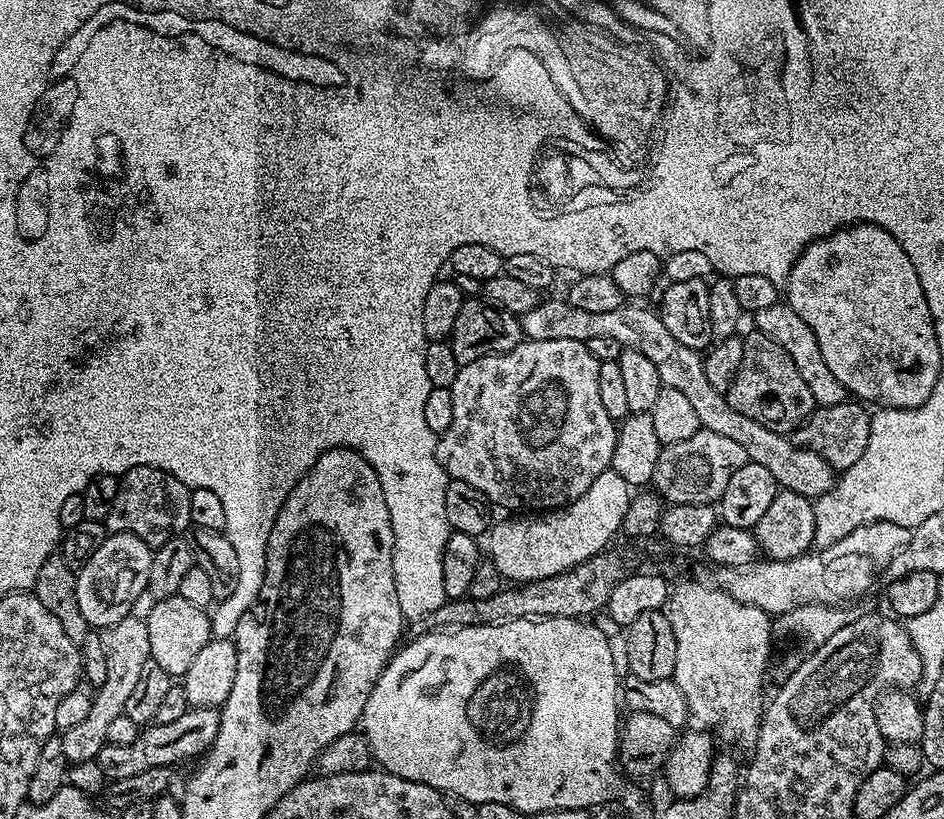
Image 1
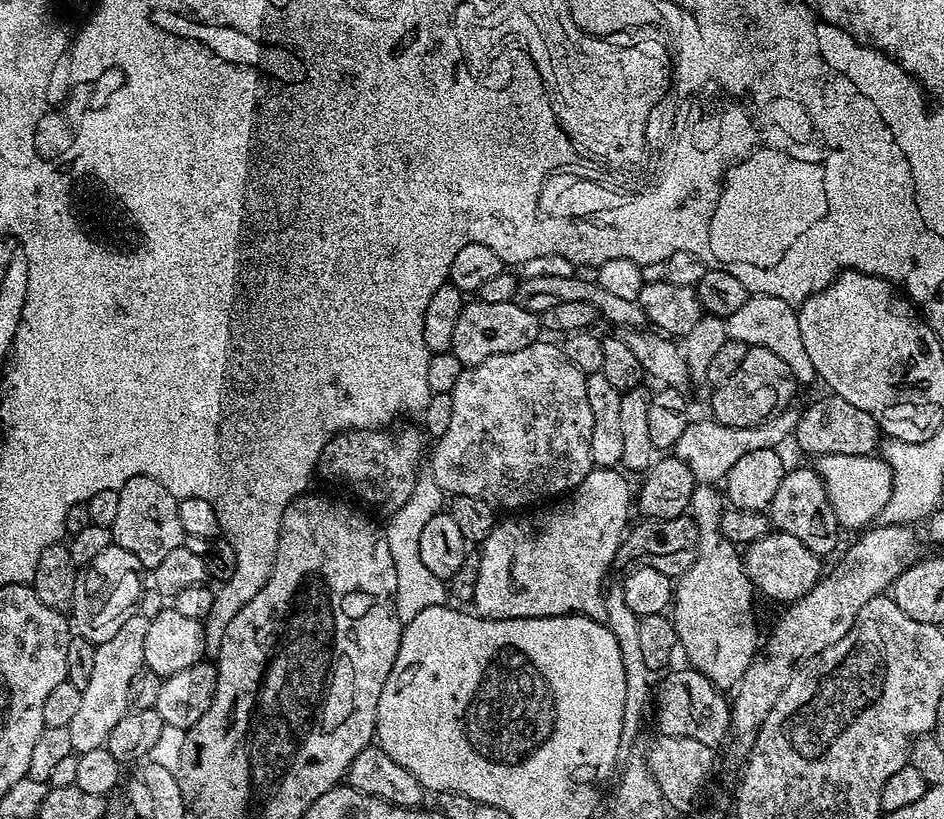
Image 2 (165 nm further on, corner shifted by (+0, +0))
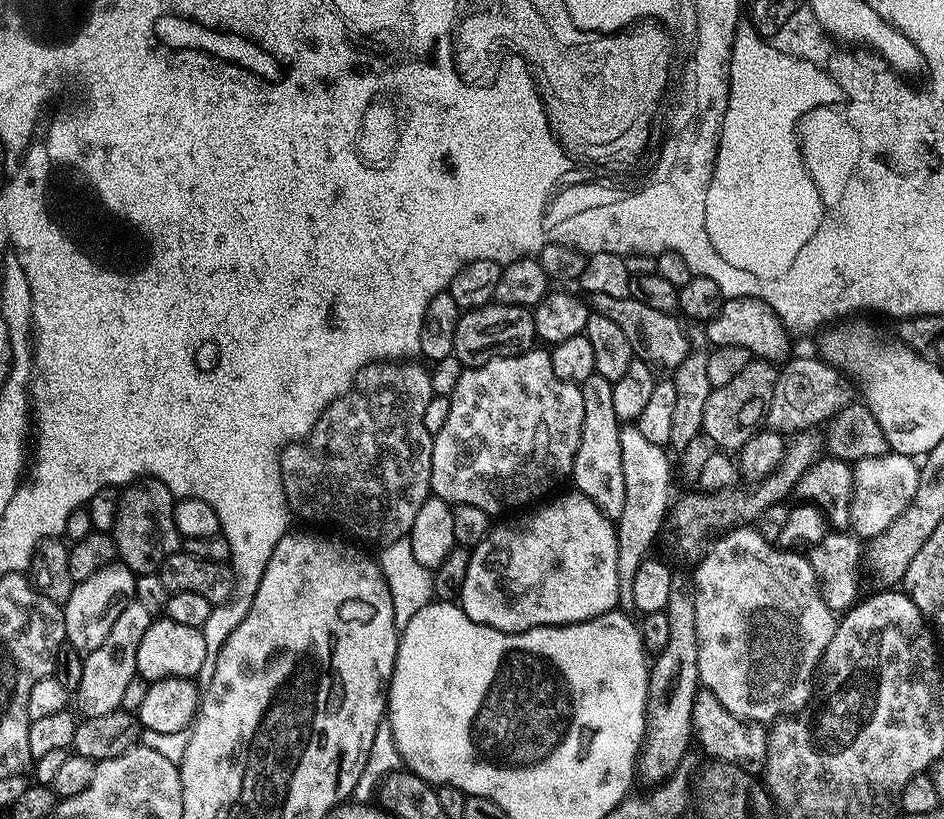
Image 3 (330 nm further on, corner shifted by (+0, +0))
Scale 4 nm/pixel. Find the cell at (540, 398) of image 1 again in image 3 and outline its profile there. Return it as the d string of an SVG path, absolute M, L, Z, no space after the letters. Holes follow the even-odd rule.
M534 346L517 356L494 358L481 368L464 369L451 394L446 423L432 437L431 495L453 506L478 506L478 510L497 514L507 508L523 509L547 497L555 484L571 477L582 434L582 390L579 384L562 382L554 375L551 357L551 351Z

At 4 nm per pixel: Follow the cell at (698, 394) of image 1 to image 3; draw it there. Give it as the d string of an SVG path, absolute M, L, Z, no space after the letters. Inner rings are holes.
M889 451L886 456L855 461L851 531L861 538L885 532L910 506L919 485L920 470L911 456L899 456L897 452Z

